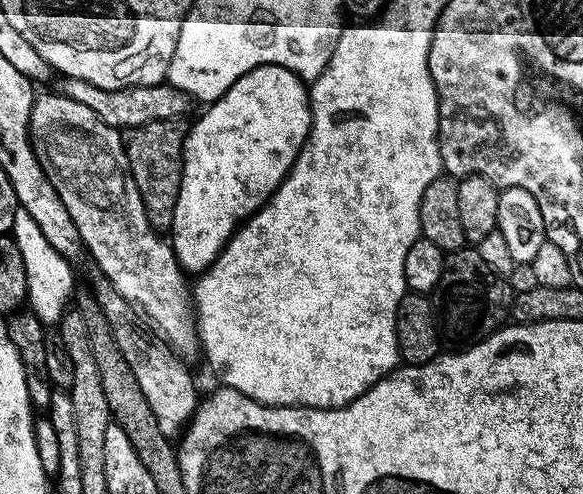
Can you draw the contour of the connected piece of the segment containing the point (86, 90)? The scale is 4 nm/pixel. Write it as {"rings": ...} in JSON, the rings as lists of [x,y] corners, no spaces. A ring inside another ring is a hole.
{"rings":[[[63,77],[59,81],[59,95],[70,98],[74,102],[82,102],[82,106],[94,110],[94,114],[106,126],[117,130],[131,130],[138,126],[146,126],[146,122],[159,120],[179,120],[187,117],[187,112],[194,107],[192,97],[178,90],[170,83],[151,84],[150,86],[126,86],[125,88],[103,88],[94,86],[82,78]]]}

